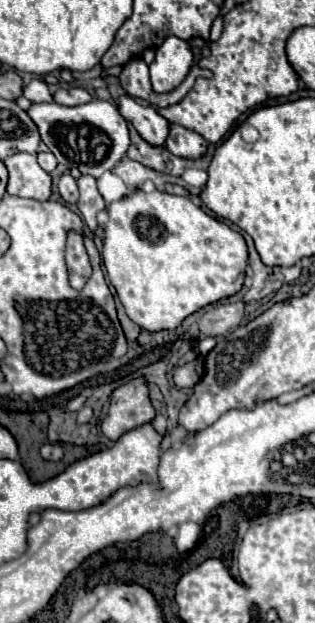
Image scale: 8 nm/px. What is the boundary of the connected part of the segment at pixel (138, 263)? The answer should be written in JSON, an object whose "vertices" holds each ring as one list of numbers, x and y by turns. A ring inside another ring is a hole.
{"vertices":[[137,190,133,192,131,196,119,200,119,202,113,202,107,206,107,212,109,212,109,222,105,226,105,240,103,240,103,262,105,262,105,270,109,270,109,280,111,284,115,286,117,294,119,294,119,300,127,312,127,316,139,324,141,328,149,330,149,332,157,332,157,330,175,330,187,316,191,316,193,312,209,306,209,304,215,304,219,300,225,300,233,294,237,294,241,288,243,288,243,282,245,282,245,270,247,270,247,260,249,260,249,252,247,252,247,244,245,244,245,238,231,230,225,222,219,222,215,220,213,216,209,216,207,212,203,212,201,206,197,206,191,198,187,196,173,196,173,194,167,194,167,192,143,192,143,190]]}

